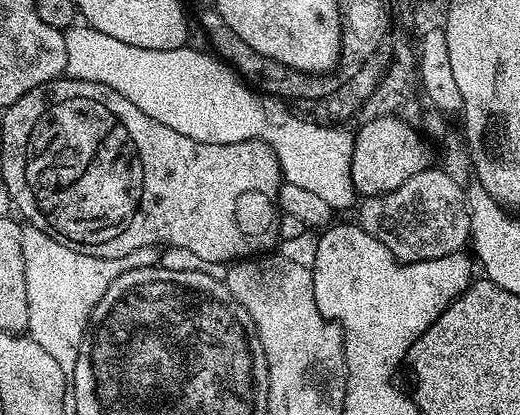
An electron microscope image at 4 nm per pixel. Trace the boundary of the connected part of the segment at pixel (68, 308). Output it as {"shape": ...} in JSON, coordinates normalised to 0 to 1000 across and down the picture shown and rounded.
{"shape":[[[48,542],[40,557],[44,631],[50,639],[52,742],[58,747],[54,798],[69,807],[69,819],[77,824],[85,848],[100,858],[108,877],[117,880],[127,899],[138,899],[163,798],[171,788],[171,766],[198,706],[206,706],[210,689],[229,667],[237,667],[237,658],[252,648],[296,641],[306,624],[304,598],[260,600],[260,610],[244,610],[244,619],[175,619],[167,610],[129,600],[129,590],[113,590],[113,581],[106,581],[106,571],[90,571],[83,552]]]}

